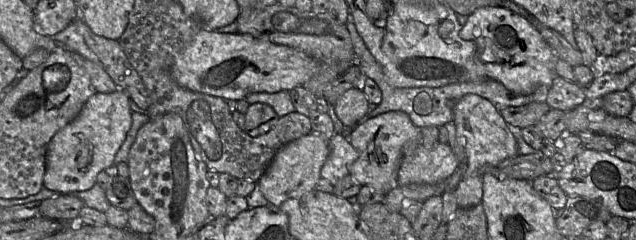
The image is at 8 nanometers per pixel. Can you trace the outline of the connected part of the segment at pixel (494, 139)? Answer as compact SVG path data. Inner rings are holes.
M467 94L455 103L452 122L466 154L465 172L454 192L459 207L473 207L482 202L484 170L518 155L517 138L501 112L489 100L475 94Z

